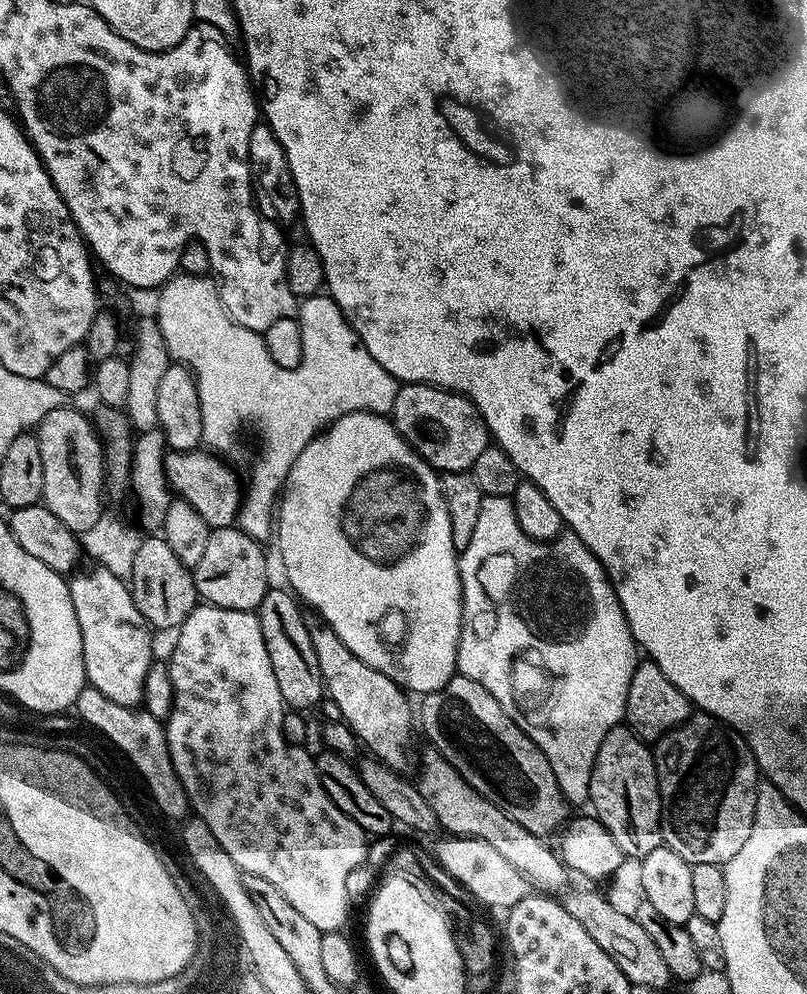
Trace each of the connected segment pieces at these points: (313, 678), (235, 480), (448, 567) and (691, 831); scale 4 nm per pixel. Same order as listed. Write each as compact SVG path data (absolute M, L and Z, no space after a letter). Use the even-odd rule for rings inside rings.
M269 587L262 598L258 609L260 625L262 626L262 642L266 642L266 654L270 654L270 666L274 666L274 678L278 681L278 690L282 690L285 705L292 710L315 709L320 701L325 699L326 689L322 670L318 670L318 654L314 654L314 642L310 642L310 630L306 630L305 613L299 599L291 591Z
M208 450L195 452L164 453L168 485L179 499L182 499L208 524L209 529L230 528L237 523L242 499L242 480L235 476L233 465Z
M351 412L339 416L325 431L308 443L306 450L298 454L298 462L294 462L294 466L288 471L288 481L284 483L282 495L278 500L278 536L279 532L280 560L288 571L288 580L292 583L291 591L307 607L309 604L312 607L309 609L321 620L326 621L334 630L334 634L338 634L338 638L342 638L346 647L355 656L362 658L366 666L386 674L409 693L420 692L419 694L437 692L457 675L456 651L460 641L464 591L460 585L458 553L450 532L450 510L442 492L442 476L404 441L402 434L398 434L387 415L378 412Z
M693 714L689 716L687 722L679 724L677 728L672 729L654 744L654 759L656 762L656 781L660 787L660 835L663 843L678 858L682 858L687 864L699 866L699 864L717 864L723 866L742 850L742 845L746 838L750 838L750 826L754 826L754 814L756 813L756 793L758 791L758 769L756 760L752 757L752 752L748 749L748 744L739 732L728 727L727 724L721 724L714 716L707 714Z

